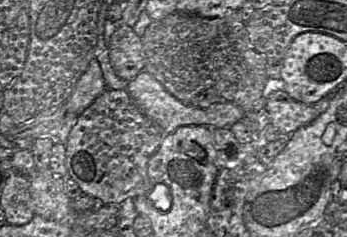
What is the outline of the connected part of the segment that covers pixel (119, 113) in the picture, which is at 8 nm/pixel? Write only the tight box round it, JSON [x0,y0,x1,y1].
[65,89,167,205]

